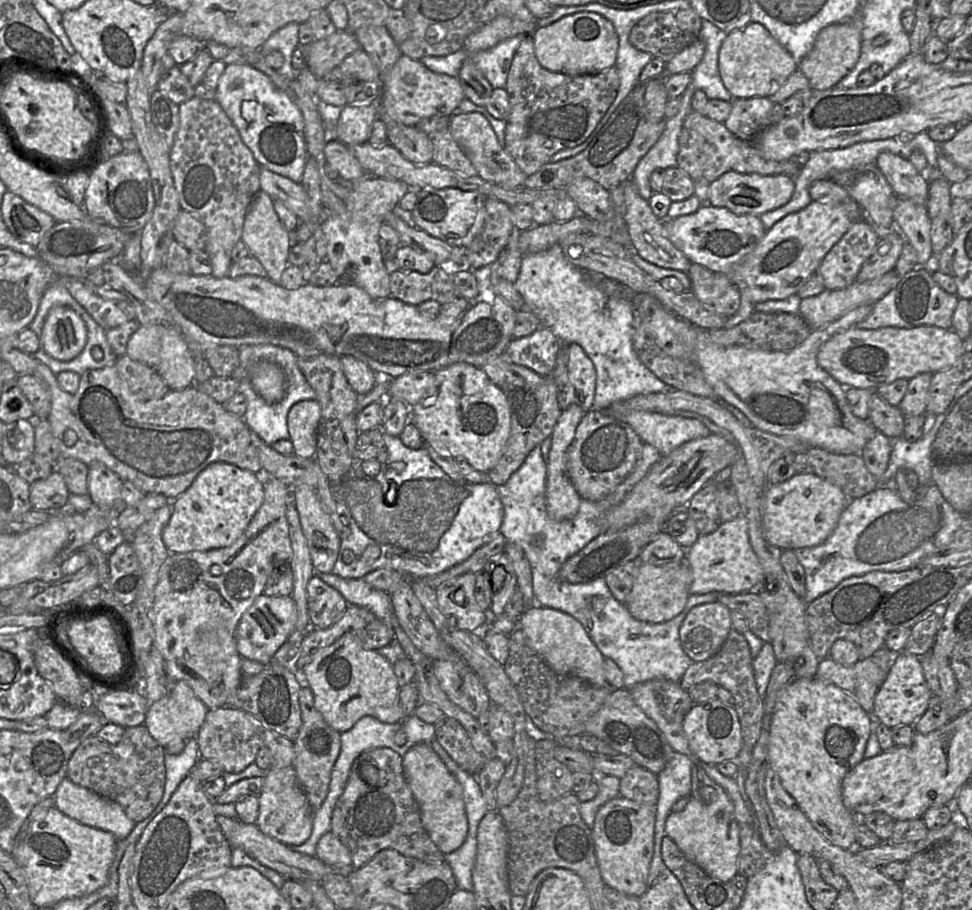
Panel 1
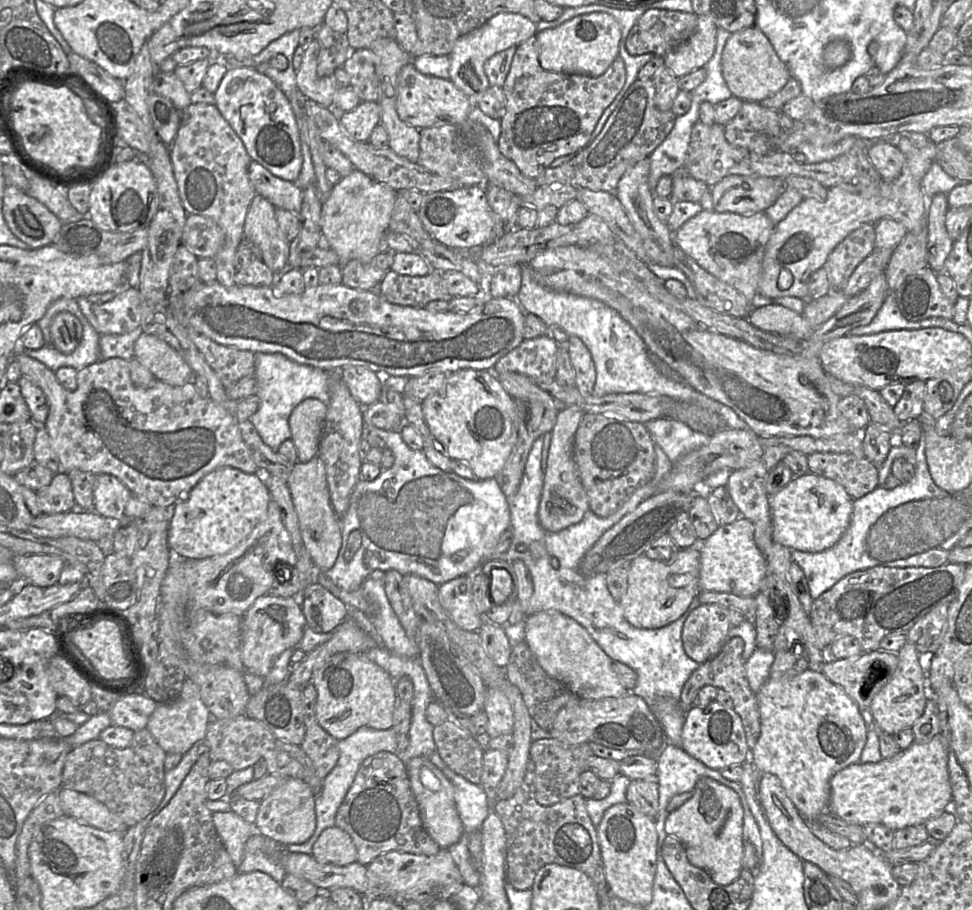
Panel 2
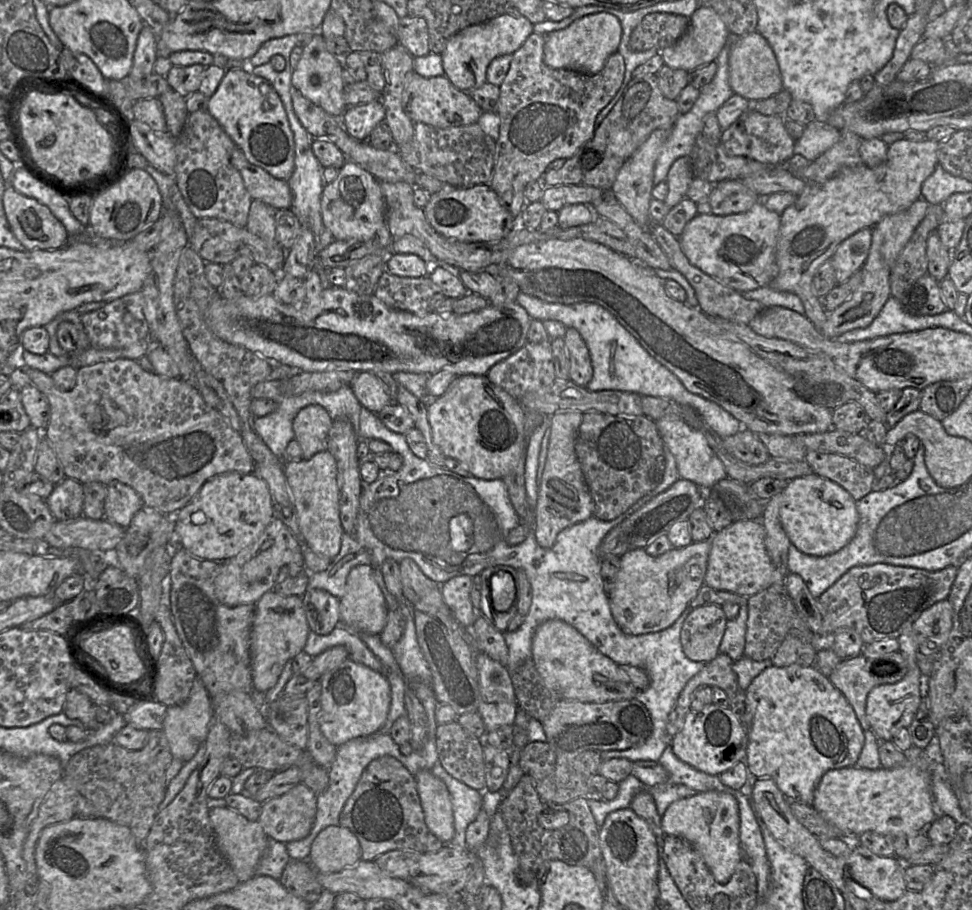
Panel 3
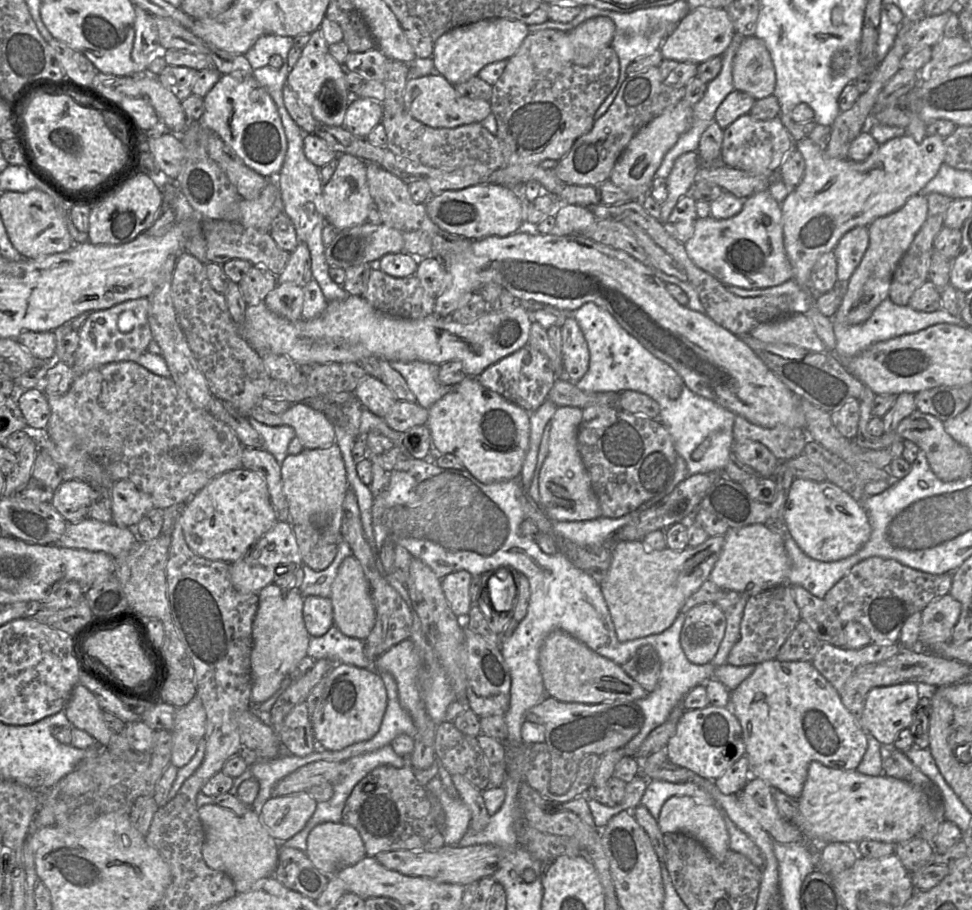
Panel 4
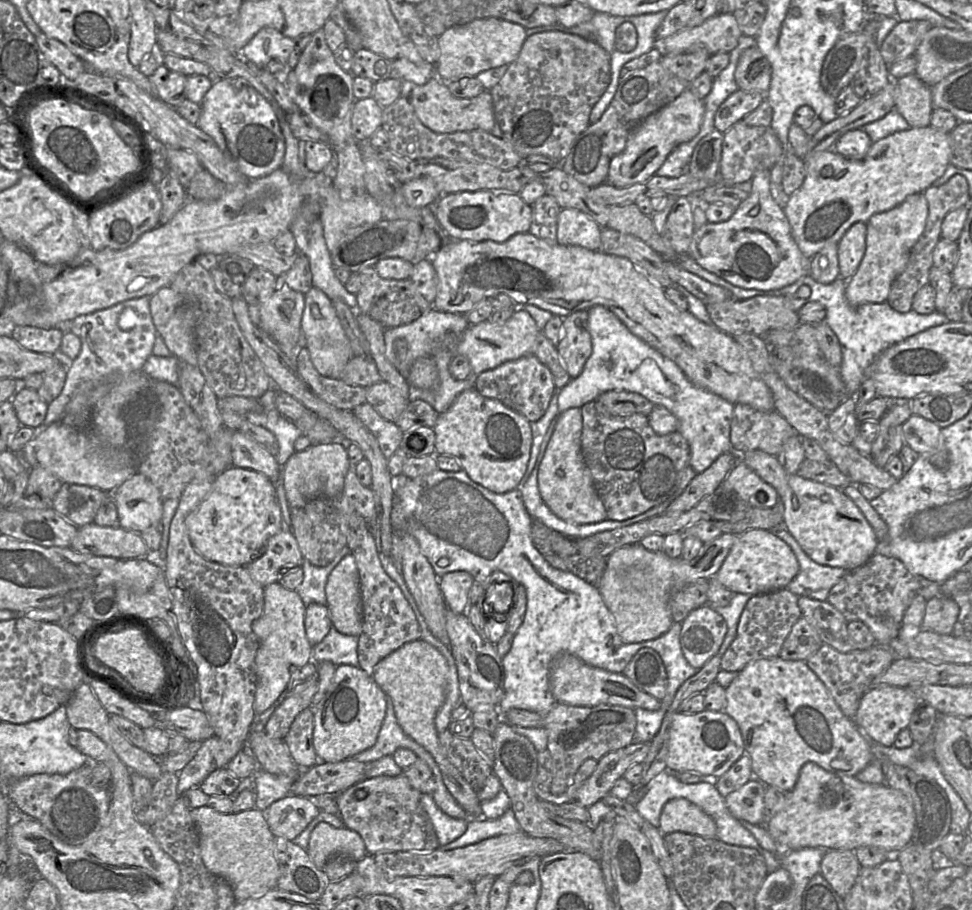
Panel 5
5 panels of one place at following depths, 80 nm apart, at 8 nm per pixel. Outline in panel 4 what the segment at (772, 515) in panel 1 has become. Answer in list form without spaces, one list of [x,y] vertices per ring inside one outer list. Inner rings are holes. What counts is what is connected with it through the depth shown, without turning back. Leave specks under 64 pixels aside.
[[[795,478],[785,504],[784,519],[791,537],[808,556],[832,562],[856,553],[870,538],[871,524],[861,502],[829,482]]]

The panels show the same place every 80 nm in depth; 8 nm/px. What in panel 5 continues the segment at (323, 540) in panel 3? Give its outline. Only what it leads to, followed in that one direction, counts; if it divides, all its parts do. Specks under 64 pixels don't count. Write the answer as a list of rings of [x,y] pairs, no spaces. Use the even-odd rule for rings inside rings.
[[[346,441],[312,444],[305,451],[294,452],[280,470],[280,478],[289,507],[303,507],[309,500],[320,496],[339,496],[349,468]]]

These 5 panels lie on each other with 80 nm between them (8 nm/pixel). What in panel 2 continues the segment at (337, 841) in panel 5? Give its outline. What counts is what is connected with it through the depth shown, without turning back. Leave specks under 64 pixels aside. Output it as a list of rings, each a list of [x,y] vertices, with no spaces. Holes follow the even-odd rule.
[[[336,826],[327,828],[320,834],[311,855],[321,864],[347,866],[357,862],[357,850],[352,838]]]

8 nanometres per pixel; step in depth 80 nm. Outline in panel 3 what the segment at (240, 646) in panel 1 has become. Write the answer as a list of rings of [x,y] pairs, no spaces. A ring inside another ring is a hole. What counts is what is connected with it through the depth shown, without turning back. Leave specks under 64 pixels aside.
[[[273,590],[260,597],[250,638],[253,689],[265,693],[275,686],[285,664],[303,651],[309,632],[302,597],[283,596]]]

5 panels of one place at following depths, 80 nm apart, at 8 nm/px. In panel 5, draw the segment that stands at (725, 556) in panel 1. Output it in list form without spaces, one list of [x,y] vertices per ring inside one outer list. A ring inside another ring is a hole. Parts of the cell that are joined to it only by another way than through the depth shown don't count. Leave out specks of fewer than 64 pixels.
[[[751,529],[736,535],[729,554],[715,578],[733,593],[765,594],[786,588],[799,572],[799,563],[792,549],[771,530]]]

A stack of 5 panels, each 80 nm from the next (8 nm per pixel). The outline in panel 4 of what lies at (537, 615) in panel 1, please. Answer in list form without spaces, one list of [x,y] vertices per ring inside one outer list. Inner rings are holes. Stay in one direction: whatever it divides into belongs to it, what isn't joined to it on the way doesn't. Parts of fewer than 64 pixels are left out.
[[[561,630],[552,632],[545,639],[539,653],[539,667],[548,695],[564,703],[594,705],[613,701],[635,702],[647,695],[620,665]]]

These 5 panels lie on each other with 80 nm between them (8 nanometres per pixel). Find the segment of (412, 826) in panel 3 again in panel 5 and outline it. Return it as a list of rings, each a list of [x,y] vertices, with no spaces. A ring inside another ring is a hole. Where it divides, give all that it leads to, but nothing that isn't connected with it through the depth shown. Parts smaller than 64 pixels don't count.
[[[377,776],[347,788],[335,796],[339,815],[344,826],[357,832],[364,841],[367,854],[375,856],[382,852],[431,852],[440,847],[434,827],[424,809],[420,805],[422,793],[414,789],[407,777]]]

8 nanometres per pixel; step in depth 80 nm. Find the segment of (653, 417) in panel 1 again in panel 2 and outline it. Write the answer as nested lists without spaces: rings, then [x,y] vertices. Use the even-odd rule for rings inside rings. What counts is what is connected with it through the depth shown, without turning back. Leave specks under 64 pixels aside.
[[[658,418],[647,421],[644,425],[655,444],[662,448],[673,464],[687,453],[707,445],[710,441],[710,436],[695,431],[685,423],[674,418]]]

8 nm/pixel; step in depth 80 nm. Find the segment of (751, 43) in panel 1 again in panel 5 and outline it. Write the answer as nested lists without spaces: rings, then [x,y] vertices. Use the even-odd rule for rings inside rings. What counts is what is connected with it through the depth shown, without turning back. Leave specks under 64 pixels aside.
[[[757,46],[745,49],[738,60],[734,73],[740,90],[766,94],[771,83],[771,66]]]

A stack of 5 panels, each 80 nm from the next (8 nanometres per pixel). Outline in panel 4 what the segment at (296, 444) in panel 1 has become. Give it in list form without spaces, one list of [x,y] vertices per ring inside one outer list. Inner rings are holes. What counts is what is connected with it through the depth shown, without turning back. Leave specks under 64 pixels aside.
[[[294,403],[282,414],[273,414],[256,406],[250,418],[269,426],[293,427],[305,449],[328,448],[336,443],[335,423],[307,403]]]

